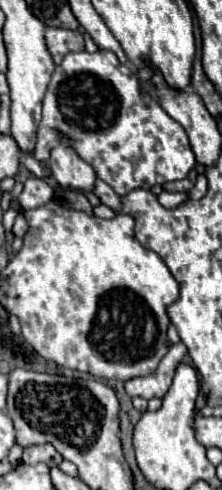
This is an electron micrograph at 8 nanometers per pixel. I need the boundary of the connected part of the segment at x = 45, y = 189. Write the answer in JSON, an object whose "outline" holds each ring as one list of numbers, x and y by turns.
{"outline":[[30,177,24,181,24,191,18,201,20,201,20,207,26,211,48,203,52,197,54,197,54,189,44,179]]}

